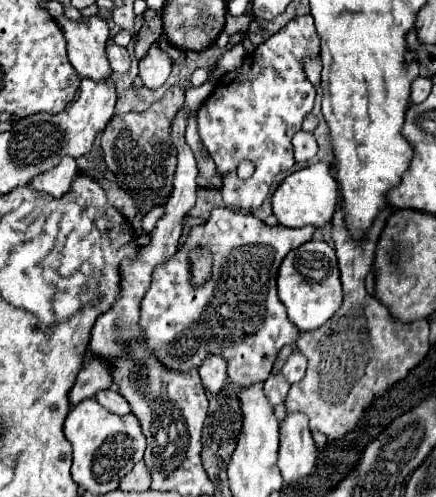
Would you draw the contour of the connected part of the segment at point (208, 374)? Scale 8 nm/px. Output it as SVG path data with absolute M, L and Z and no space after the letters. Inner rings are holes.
M212 354L212 356L206 356L198 368L200 372L200 378L202 378L202 384L206 390L210 390L212 394L218 394L224 390L224 384L226 384L226 362L222 356L218 354Z

